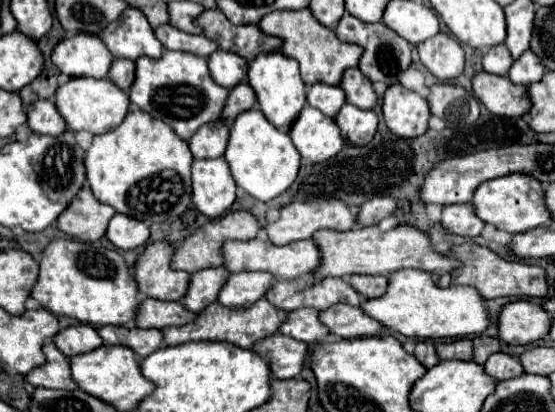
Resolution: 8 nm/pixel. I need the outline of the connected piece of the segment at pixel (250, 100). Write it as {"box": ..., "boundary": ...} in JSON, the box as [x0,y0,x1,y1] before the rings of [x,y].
{"box":[222,81,256,127],"boundary":[[[242,81],[242,83],[238,83],[238,85],[230,91],[228,103],[226,103],[224,113],[222,113],[222,121],[224,121],[228,127],[232,127],[234,119],[236,119],[240,113],[244,113],[244,111],[248,111],[248,109],[252,109],[252,107],[256,107],[256,93],[252,91],[252,87],[248,87],[246,81]]]}

